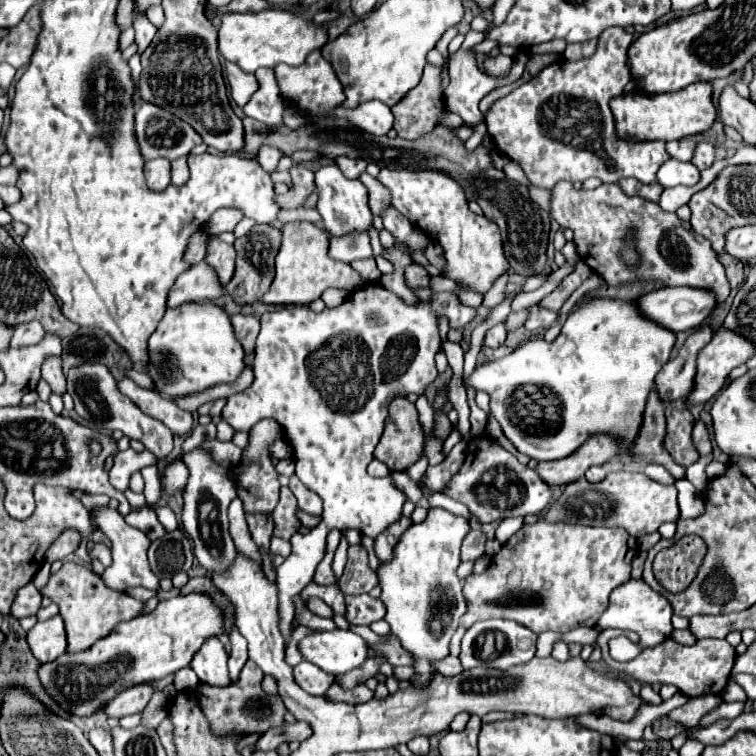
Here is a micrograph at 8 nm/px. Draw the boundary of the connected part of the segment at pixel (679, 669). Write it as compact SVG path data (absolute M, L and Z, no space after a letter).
M603 630L597 638L597 644L603 652L603 660L619 670L619 672L627 672L631 674L635 680L639 680L641 684L673 684L677 686L685 696L701 696L701 694L721 694L723 688L727 686L729 674L733 670L735 664L735 648L727 642L727 640L697 640L693 646L683 646L677 644L673 640L665 640L653 648L645 648L635 660L631 662L615 662L609 656L607 650L607 642L615 636L627 636L631 642L639 642L635 632L627 632L627 630Z

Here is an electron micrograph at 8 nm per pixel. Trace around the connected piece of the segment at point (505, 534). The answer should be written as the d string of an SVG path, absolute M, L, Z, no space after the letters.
M511 517L501 521L495 532L495 538L500 543L505 543L523 525L523 518Z

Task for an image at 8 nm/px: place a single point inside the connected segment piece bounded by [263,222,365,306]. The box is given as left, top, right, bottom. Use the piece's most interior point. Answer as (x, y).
(304, 270)

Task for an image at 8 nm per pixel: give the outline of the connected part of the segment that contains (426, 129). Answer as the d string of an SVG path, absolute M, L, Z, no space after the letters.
M427 64L421 82L391 108L399 138L415 140L435 130L437 116L445 110L441 74L443 66Z

